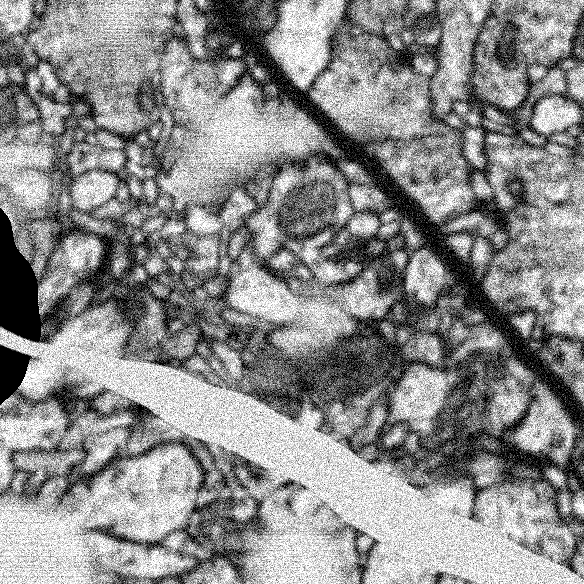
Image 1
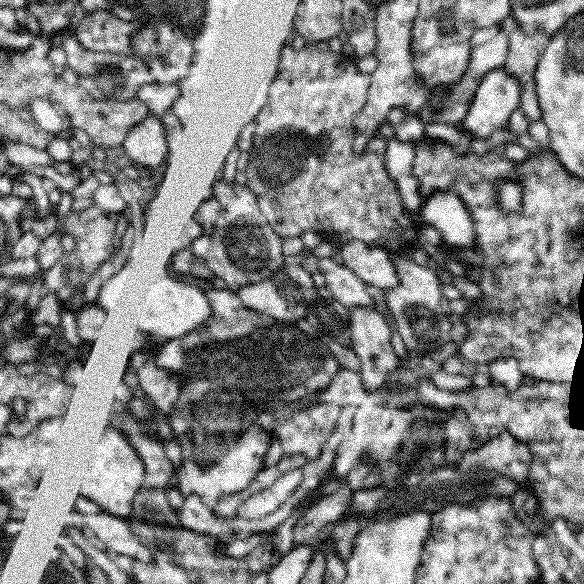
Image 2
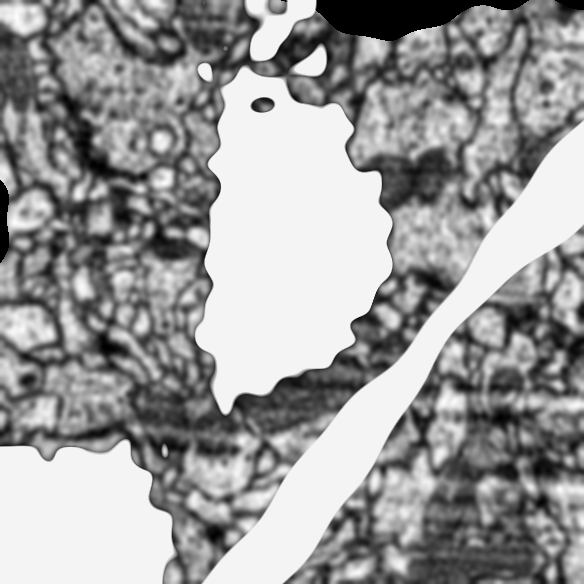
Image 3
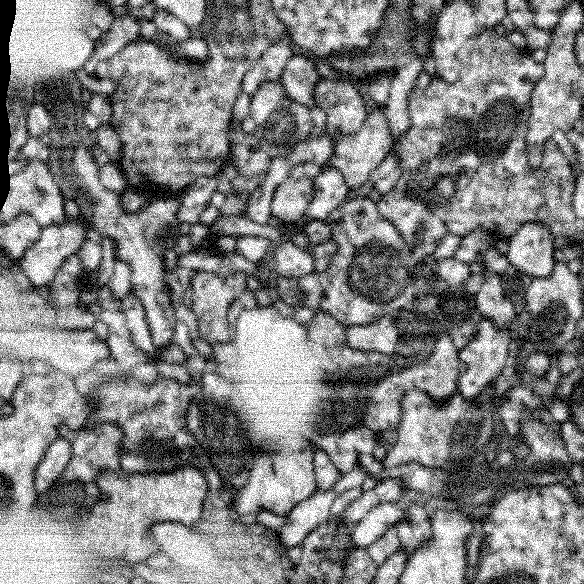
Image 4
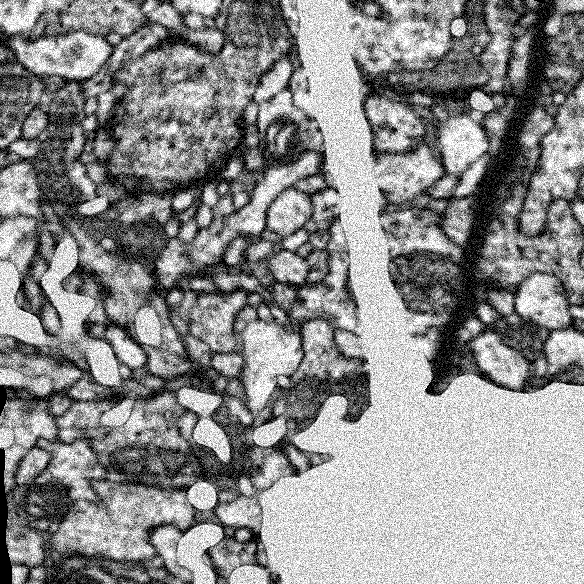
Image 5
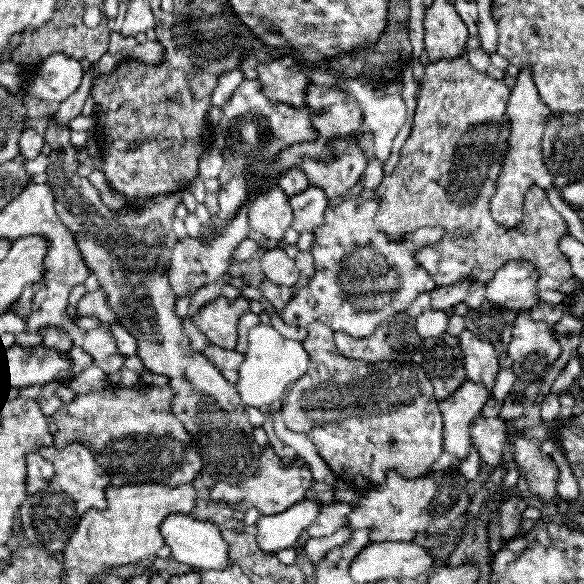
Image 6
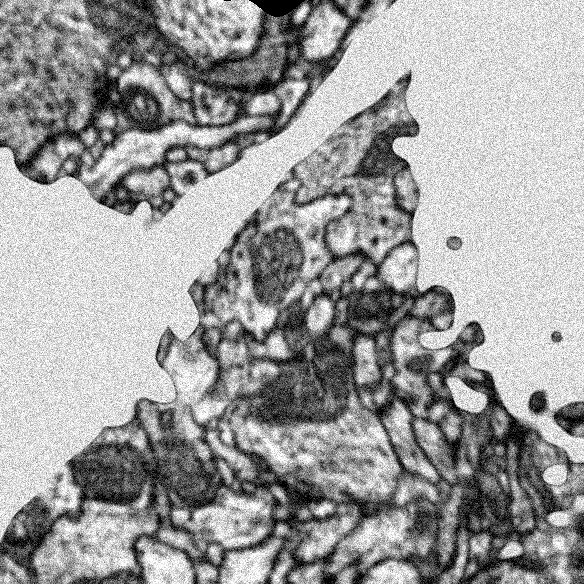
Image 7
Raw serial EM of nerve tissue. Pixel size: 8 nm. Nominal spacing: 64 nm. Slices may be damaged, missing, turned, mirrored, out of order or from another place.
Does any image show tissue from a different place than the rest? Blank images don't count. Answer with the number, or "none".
none

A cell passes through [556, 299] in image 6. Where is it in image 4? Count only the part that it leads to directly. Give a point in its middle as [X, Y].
[575, 252]

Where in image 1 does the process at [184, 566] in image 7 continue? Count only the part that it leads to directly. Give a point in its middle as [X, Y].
[143, 561]

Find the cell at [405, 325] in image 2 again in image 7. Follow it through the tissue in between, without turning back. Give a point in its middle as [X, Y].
[419, 352]

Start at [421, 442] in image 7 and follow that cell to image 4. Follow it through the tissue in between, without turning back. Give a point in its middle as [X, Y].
[513, 404]

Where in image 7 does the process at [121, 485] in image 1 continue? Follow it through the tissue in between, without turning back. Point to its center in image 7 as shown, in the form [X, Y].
[104, 539]

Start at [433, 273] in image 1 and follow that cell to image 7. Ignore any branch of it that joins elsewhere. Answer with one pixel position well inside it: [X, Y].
[411, 454]

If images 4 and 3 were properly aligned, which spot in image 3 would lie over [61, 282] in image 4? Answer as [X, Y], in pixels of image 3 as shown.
[15, 262]

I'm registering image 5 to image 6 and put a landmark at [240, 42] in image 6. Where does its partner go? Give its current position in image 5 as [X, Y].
[288, 51]

